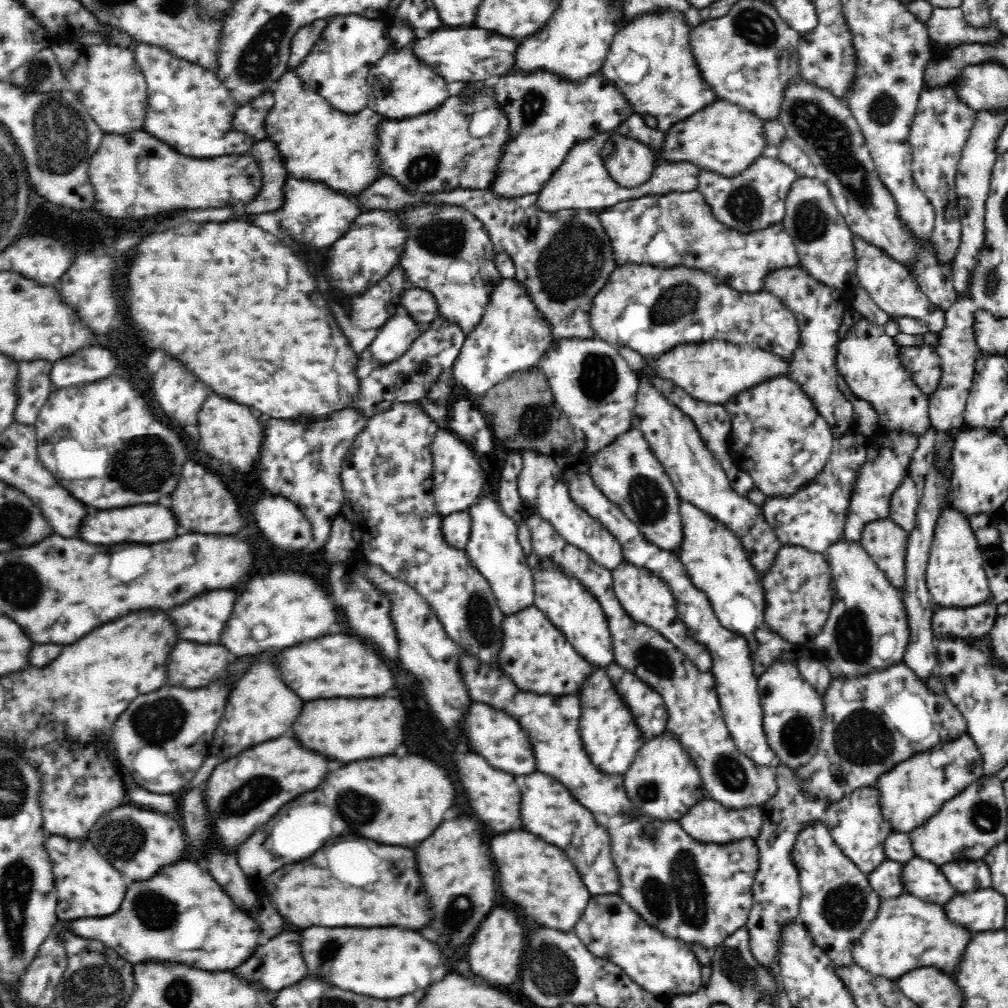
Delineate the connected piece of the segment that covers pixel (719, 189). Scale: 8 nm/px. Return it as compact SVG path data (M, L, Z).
M760 155L742 174L728 178L716 172L700 172L699 184L696 190L700 191L714 215L740 232L752 232L756 229L768 228L785 217L786 198L792 190L792 184L800 180L796 169L784 163L777 157L771 158Z

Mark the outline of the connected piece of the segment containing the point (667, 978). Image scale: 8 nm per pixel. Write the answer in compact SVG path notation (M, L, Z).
M620 895L592 896L574 932L596 957L620 964L636 984L652 994L663 997L690 994L701 988L703 960L686 942L672 940L648 924Z

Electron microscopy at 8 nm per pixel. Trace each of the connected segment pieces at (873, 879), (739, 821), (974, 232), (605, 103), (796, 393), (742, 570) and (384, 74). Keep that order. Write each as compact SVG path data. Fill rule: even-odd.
M887 859L879 868L867 874L872 888L882 899L910 894L904 885L904 866L904 863Z
M706 798L690 808L688 814L678 821L690 837L700 842L718 845L744 840L755 842L763 834L767 825L761 807L750 806L750 808L742 808L742 810L732 810L722 806L722 804L712 798Z
M976 111L976 122L964 145L955 178L957 209L961 222L960 242L952 260L954 270L954 288L959 295L966 287L969 270L975 263L977 252L984 242L985 202L988 198L991 170L998 156L995 140L1002 127L1007 124L1007 114L997 112Z
M537 68L512 72L493 83L496 101L508 115L512 133L500 162L498 178L490 188L496 195L513 197L540 192L578 142L611 131L634 113L628 97L616 83L604 76L601 68L576 80Z
M780 376L780 380L757 385L725 404L732 426L730 456L754 479L755 488L766 498L795 496L824 470L832 452L834 438L826 421L798 388L788 376Z
M686 500L680 502L680 514L684 542L682 548L678 548L675 554L684 563L692 583L707 594L720 623L750 643L756 678L776 660L780 660L783 653L787 653L788 659L794 663L800 658L812 657L813 649L810 645L785 640L764 620L767 602L762 582L763 574L752 563L742 543L742 537L727 524L711 517Z
M412 46L391 48L371 68L367 76L368 107L386 119L399 121L438 108L448 98L448 82L416 55Z

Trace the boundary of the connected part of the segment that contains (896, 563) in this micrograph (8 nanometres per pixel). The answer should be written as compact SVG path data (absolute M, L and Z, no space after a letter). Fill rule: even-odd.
M892 519L876 520L862 532L861 546L898 590L906 584L905 556L909 532Z

